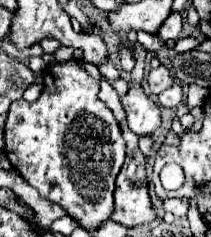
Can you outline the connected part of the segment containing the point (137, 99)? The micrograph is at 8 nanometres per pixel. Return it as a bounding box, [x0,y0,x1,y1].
[120,42,160,135]

